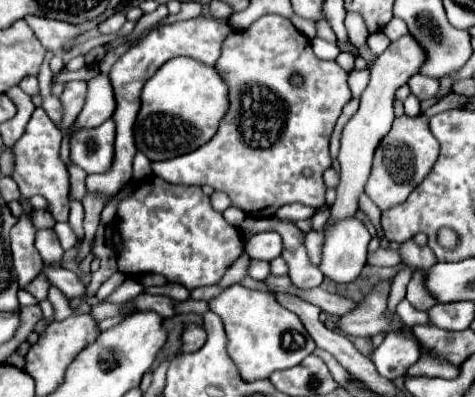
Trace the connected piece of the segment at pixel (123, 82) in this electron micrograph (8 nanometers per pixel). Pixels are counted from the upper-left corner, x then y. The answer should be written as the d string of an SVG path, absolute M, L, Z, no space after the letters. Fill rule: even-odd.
M212 17L204 19L190 19L190 21L176 21L170 25L162 25L158 29L152 29L136 47L130 47L112 67L110 71L110 83L114 89L114 99L116 99L116 111L112 115L114 123L116 123L116 155L114 155L114 163L110 167L110 171L102 173L102 175L88 175L86 177L86 189L92 195L98 195L102 199L110 199L114 197L124 185L128 185L132 181L132 159L136 155L136 147L134 147L134 135L132 135L132 127L134 127L134 119L138 115L140 109L140 89L144 85L146 79L150 79L158 67L162 67L166 61L174 59L174 57L192 57L192 59L200 59L200 63L206 65L214 65L216 59L220 57L220 45L224 41L224 37L232 31L232 27L228 23L216 21Z

